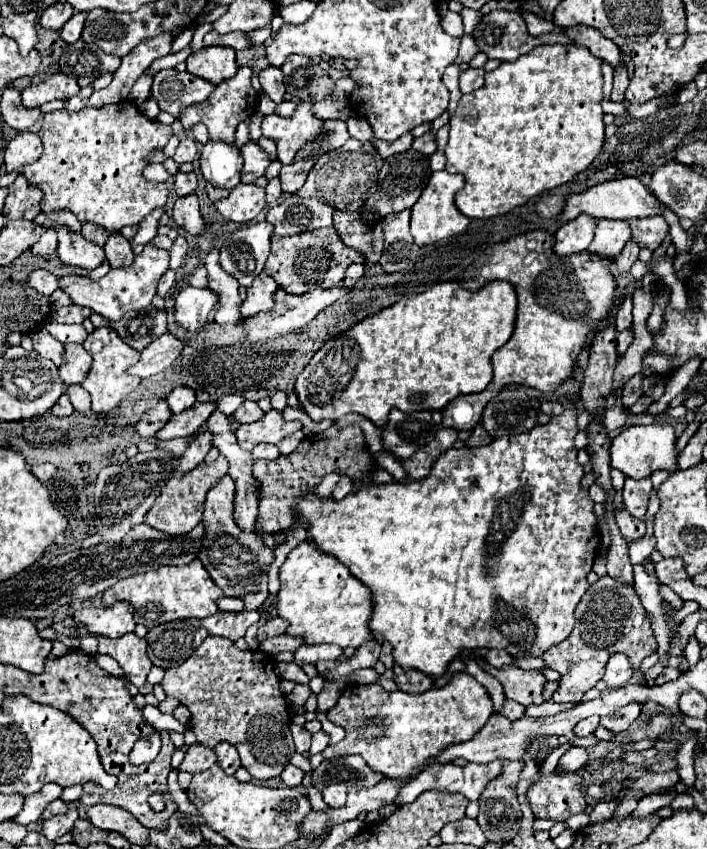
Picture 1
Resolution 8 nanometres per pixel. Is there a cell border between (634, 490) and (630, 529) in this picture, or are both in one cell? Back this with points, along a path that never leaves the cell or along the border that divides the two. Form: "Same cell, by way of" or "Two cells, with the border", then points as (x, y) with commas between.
Two cells, with the border (623, 507), (627, 510), (627, 513), (633, 515), (633, 517), (645, 520)

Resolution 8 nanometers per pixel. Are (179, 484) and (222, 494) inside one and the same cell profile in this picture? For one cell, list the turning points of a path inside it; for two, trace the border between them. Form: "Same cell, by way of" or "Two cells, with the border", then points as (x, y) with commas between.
Two cells, with the border (202, 524), (207, 493), (213, 487), (216, 487), (217, 483), (228, 474)

